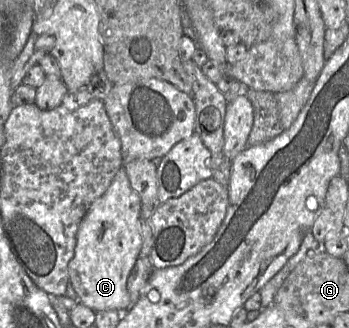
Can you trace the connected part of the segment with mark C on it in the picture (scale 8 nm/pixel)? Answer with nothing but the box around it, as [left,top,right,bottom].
[68,167,142,312]

